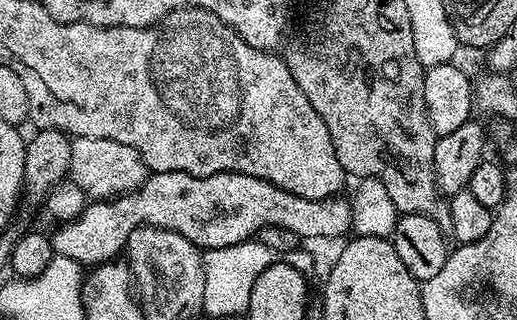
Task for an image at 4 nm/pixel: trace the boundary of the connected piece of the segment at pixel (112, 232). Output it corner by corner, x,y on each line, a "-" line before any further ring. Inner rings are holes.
153,172
146,177
145,183
138,190
129,194
118,194
117,197
108,200
90,201
79,217
58,225
57,231
52,231
51,234
53,252
56,256
67,256
67,260
75,260
82,268
102,266
105,262
114,261
124,251
131,232
135,232
137,226
154,226
179,232
179,236
187,236
187,240
191,240
191,244
195,244
202,251
227,248
250,241
264,226
288,228
289,231
295,232
299,240
313,236
345,238
353,229
349,198
345,196
307,200
267,180
259,180
246,174
212,174
200,178
187,172

